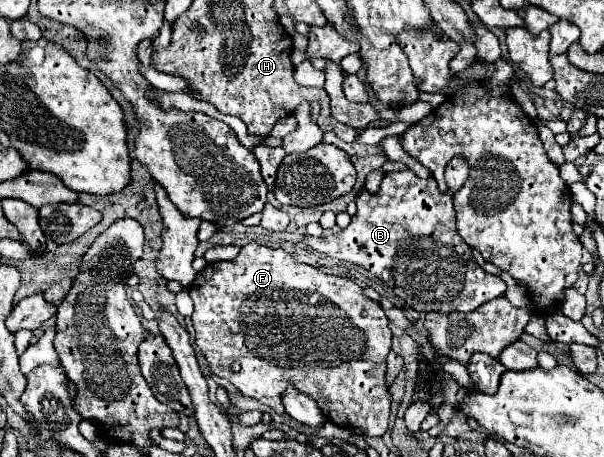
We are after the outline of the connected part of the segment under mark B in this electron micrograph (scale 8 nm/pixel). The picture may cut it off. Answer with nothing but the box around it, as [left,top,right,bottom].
[305,170,507,314]

